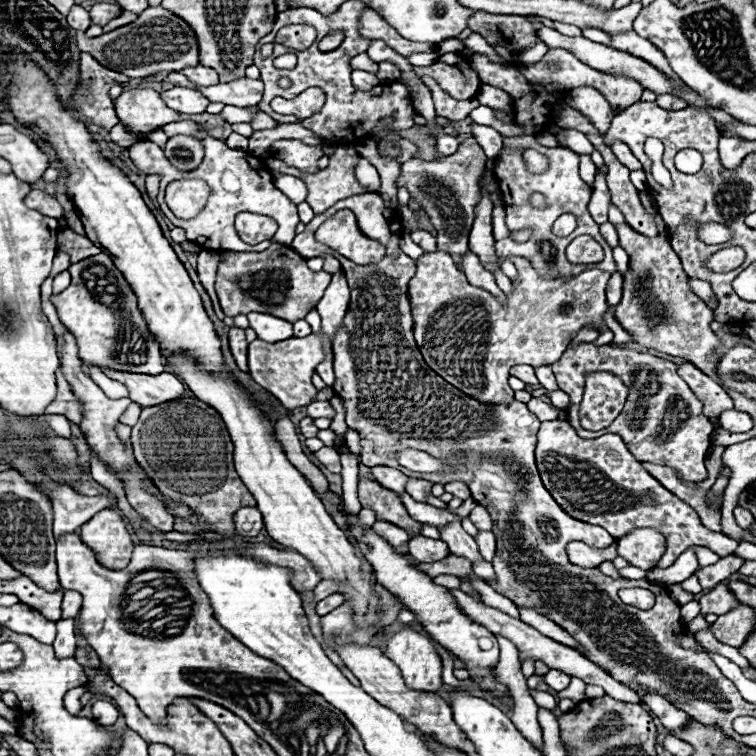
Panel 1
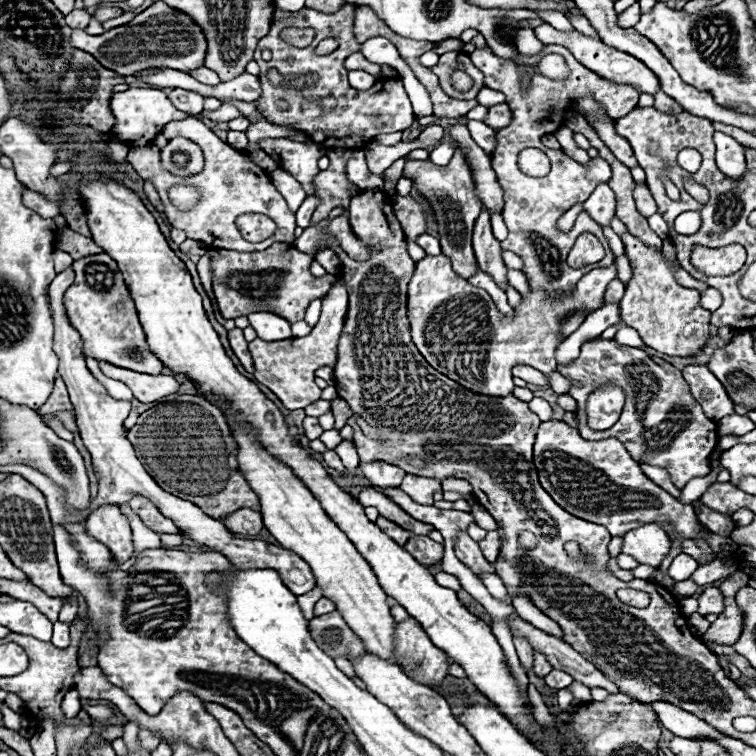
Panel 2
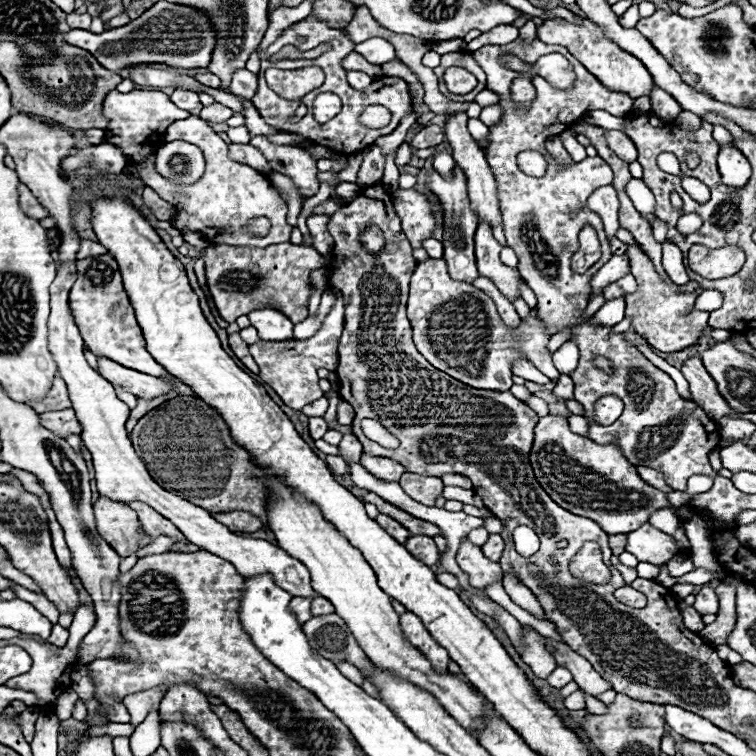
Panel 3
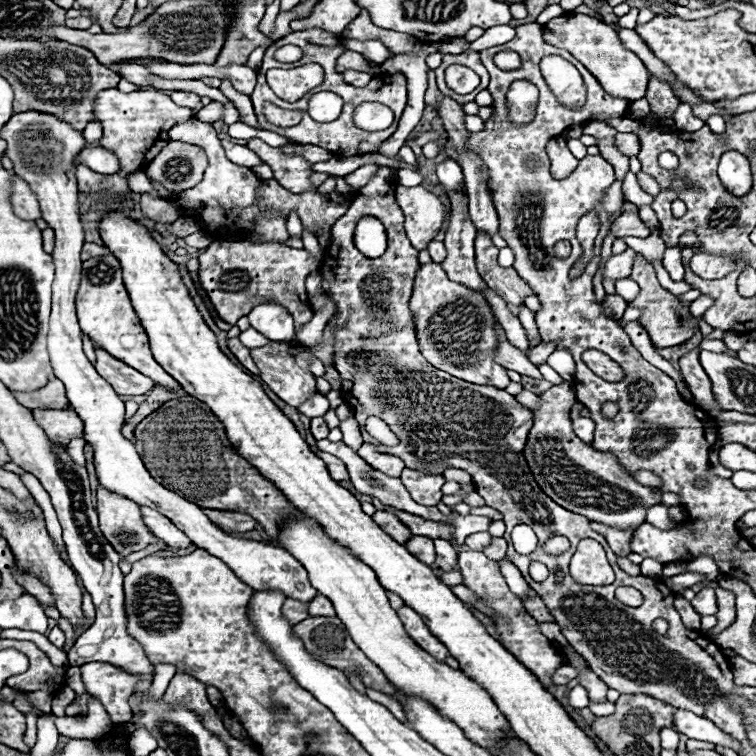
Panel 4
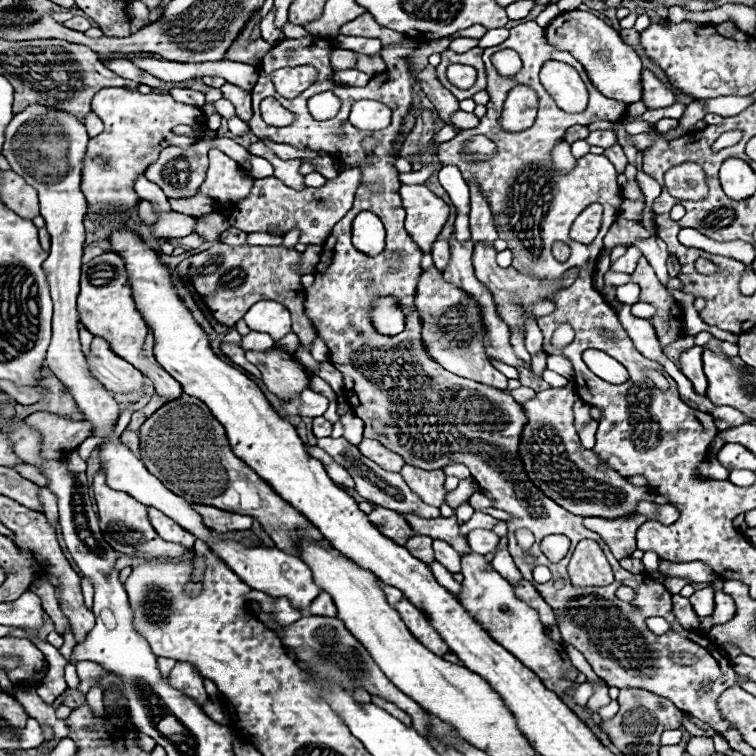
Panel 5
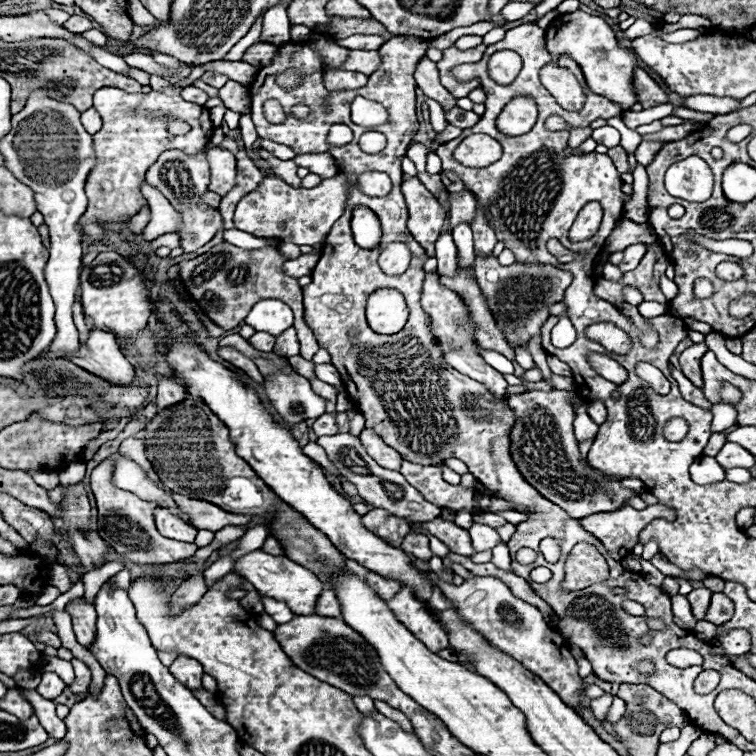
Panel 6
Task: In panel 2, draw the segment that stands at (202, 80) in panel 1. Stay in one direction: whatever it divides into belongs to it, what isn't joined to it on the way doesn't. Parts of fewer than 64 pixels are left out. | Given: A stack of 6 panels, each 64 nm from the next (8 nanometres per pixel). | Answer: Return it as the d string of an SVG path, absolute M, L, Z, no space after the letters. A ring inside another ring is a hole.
M196 68L196 70L192 70L192 72L188 72L190 76L194 76L198 82L202 82L202 84L208 84L208 86L216 86L216 84L220 84L220 78L216 76L216 72L212 72L210 68Z

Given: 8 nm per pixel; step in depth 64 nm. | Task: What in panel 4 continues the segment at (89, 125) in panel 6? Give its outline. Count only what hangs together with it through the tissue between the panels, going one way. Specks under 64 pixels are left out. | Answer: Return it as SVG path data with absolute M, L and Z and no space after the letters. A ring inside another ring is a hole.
M90 122L86 128L84 128L84 138L86 138L86 142L88 144L92 144L92 142L98 142L100 140L100 136L102 136L102 126L98 124L98 122Z

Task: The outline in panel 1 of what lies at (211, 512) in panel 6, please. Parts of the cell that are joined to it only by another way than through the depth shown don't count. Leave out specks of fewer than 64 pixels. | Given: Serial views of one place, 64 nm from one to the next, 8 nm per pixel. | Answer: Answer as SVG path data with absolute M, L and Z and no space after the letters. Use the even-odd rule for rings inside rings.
M240 508L234 516L236 522L236 534L240 536L256 536L262 530L262 514L258 512L258 508Z

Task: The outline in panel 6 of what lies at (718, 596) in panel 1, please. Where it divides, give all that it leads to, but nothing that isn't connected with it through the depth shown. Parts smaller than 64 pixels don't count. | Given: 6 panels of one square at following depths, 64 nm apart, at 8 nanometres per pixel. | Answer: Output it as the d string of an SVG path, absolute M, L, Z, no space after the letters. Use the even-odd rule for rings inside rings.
M698 588L698 590L692 590L688 594L688 600L692 604L692 614L694 614L696 620L702 620L704 618L704 612L708 610L710 598L712 598L712 592L708 588Z

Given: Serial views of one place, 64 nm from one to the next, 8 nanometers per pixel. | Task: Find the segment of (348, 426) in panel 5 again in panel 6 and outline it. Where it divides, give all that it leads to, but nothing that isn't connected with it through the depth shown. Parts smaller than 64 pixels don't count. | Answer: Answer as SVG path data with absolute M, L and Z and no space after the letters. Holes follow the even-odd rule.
M350 410L348 412L348 420L350 420L350 432L352 432L352 436L358 436L364 430L364 418L356 410Z

